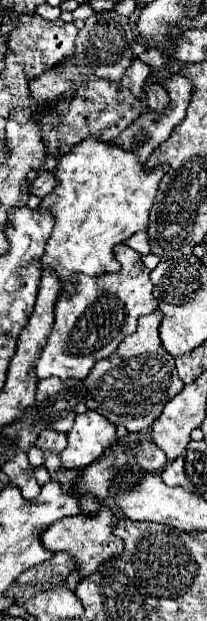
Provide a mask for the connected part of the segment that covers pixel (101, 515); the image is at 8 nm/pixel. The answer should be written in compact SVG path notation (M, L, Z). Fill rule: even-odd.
M102 506L96 514L80 514L80 516L64 518L62 522L56 522L54 526L50 526L50 530L46 530L46 534L42 534L42 542L52 552L60 552L60 550L70 552L78 562L80 576L88 576L88 574L94 574L102 562L118 558L118 554L124 550L122 538L114 534L116 522L120 522L120 518L112 512L112 508Z

